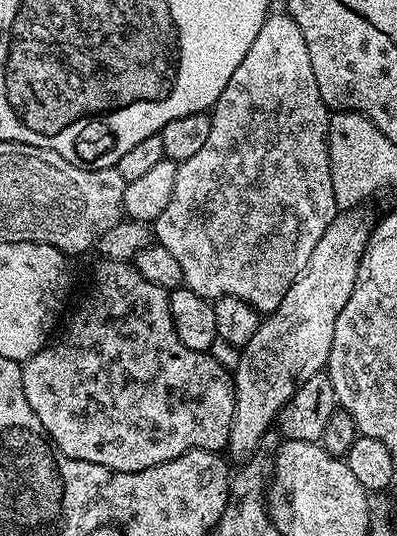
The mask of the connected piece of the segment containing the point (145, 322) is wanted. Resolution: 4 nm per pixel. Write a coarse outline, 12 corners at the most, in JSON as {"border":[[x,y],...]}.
{"border":[[103,259],[22,362],[69,459],[226,450],[232,374],[171,294]]}

